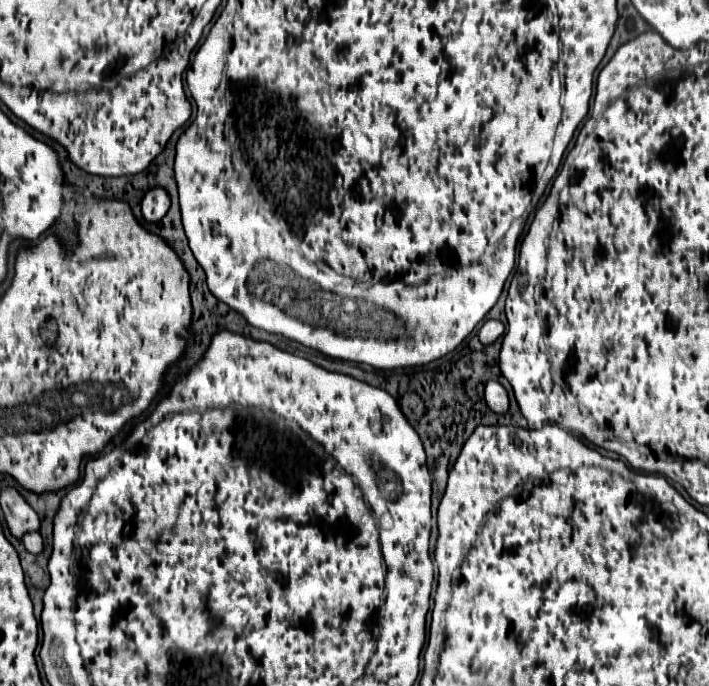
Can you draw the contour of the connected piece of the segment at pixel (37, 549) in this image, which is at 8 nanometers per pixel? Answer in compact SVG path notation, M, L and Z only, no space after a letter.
M39 532L25 534L25 536L23 536L23 544L25 544L25 548L27 548L31 554L35 554L35 556L39 556L39 554L43 552L43 540L41 540L41 534L39 534Z

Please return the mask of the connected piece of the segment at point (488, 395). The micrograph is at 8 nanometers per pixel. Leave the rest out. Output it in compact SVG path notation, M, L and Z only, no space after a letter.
M489 380L485 384L485 400L487 400L487 406L497 414L505 414L509 410L507 390L497 380Z

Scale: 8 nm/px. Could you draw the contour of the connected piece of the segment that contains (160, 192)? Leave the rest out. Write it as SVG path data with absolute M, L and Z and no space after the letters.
M155 186L143 196L141 212L147 222L159 222L167 214L169 206L171 206L171 200L169 200L167 190L161 186Z

